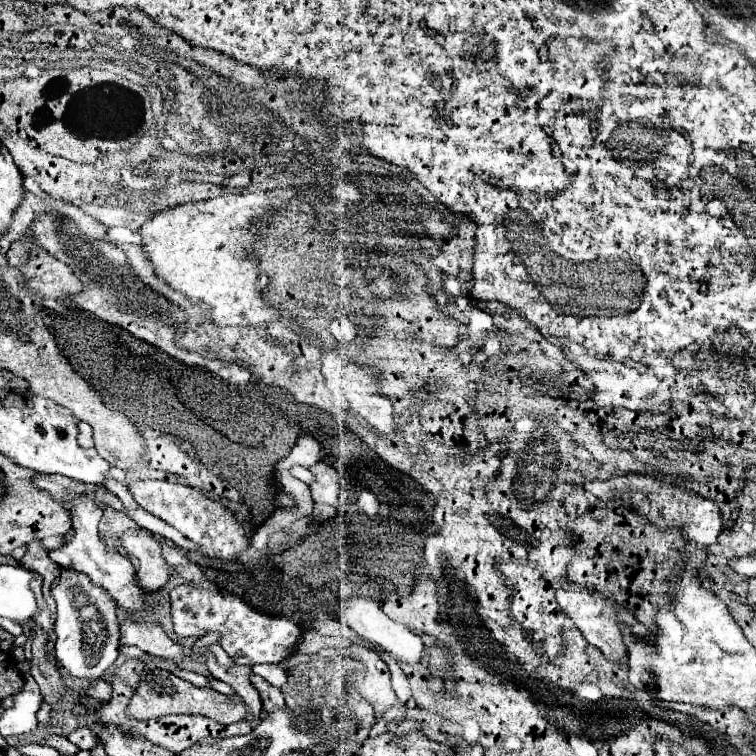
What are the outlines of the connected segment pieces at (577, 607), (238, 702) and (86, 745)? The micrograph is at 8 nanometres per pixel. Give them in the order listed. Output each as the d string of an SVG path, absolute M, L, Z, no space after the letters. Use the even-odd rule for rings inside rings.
M562 584L558 586L556 590L556 600L562 608L562 612L578 626L578 630L584 634L586 640L590 640L596 648L600 648L610 660L626 660L626 646L622 642L622 630L620 626L622 624L630 624L632 632L636 636L646 636L646 628L634 620L634 616L626 610L622 610L622 606L606 600L606 598L600 598L600 596L592 596L588 590L580 588L578 584Z
M154 670L154 672L144 672L138 688L132 696L132 700L128 702L126 714L134 720L150 720L150 718L158 718L158 716L166 716L166 714L200 714L206 718L212 718L224 726L240 722L246 714L246 706L242 704L242 698L230 698L224 694L218 694L216 690L210 688L196 688L194 684L174 676L168 670Z
M76 728L66 734L66 738L76 744L80 750L92 750L96 744L96 736L88 728Z

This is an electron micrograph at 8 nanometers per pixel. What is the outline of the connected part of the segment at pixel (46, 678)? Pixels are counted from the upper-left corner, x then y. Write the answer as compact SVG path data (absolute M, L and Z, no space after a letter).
M40 626L32 628L32 670L30 674L38 682L42 696L48 704L54 704L60 694L64 692L62 676L56 668L56 658L48 654L46 644L48 644L48 632L42 630Z

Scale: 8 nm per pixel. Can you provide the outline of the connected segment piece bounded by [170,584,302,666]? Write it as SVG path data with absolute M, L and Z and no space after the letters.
M180 584L170 592L170 600L174 632L178 634L178 638L200 638L208 632L220 632L220 646L236 664L280 664L286 656L294 652L298 638L302 634L302 630L292 620L262 616L260 612L256 612L232 594L214 594L198 586Z

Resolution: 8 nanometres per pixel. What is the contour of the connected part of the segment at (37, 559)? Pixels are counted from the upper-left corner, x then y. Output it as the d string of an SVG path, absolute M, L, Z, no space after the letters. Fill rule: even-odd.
M36 540L34 544L28 544L28 552L24 554L24 558L22 558L20 562L22 562L24 566L28 566L28 568L38 570L38 572L44 576L42 586L43 597L51 613L55 613L56 603L51 596L50 587L54 582L54 568L56 568L56 564L50 560L48 552L40 546L40 540Z

